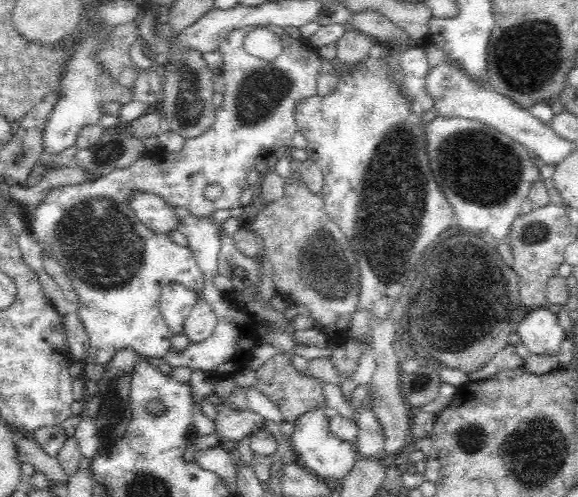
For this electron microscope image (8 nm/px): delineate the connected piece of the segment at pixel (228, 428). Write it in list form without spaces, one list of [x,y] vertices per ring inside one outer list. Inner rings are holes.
[[[216,391],[206,395],[206,398],[216,405],[216,435],[221,439],[237,443],[265,429],[267,421],[258,413],[249,409],[232,410],[226,402],[220,402],[221,398]]]

